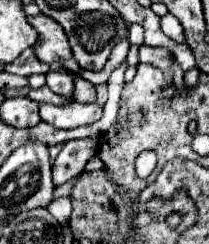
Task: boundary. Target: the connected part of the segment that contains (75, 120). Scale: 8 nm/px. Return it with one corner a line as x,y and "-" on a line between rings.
73,102
71,106
65,106
65,108
41,104
41,108
39,108
43,122
57,126
57,128
63,128
63,130
93,124
95,120
101,118
101,110
103,110
103,106
99,102
93,102
93,104

